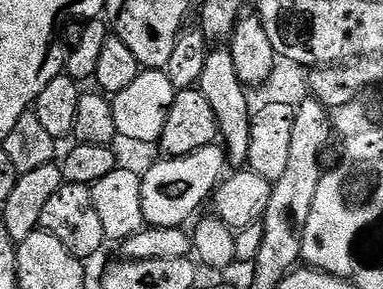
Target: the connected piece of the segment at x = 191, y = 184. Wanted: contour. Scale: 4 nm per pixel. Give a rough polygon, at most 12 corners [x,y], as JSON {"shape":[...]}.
{"shape":[[221,145],[142,174],[146,226],[185,227],[227,169]]}

